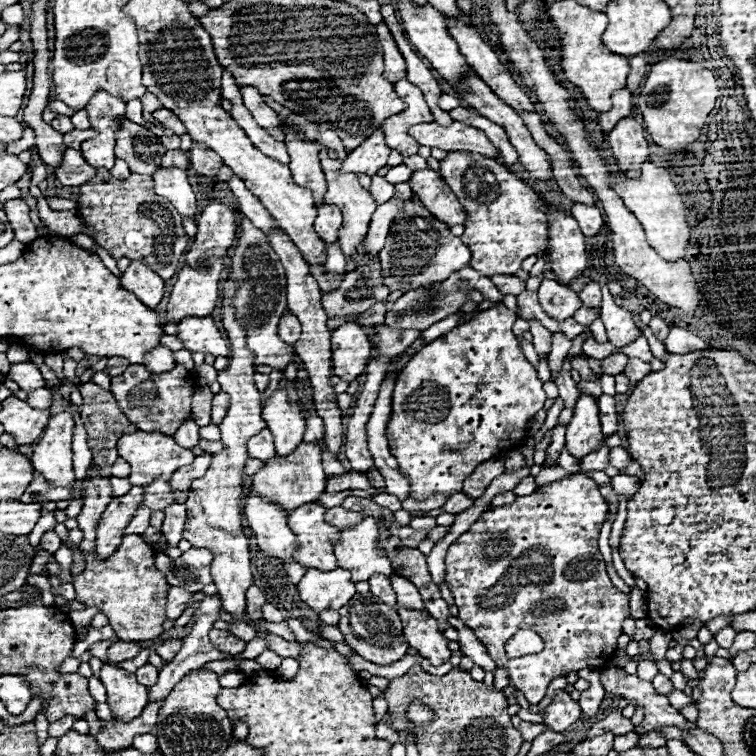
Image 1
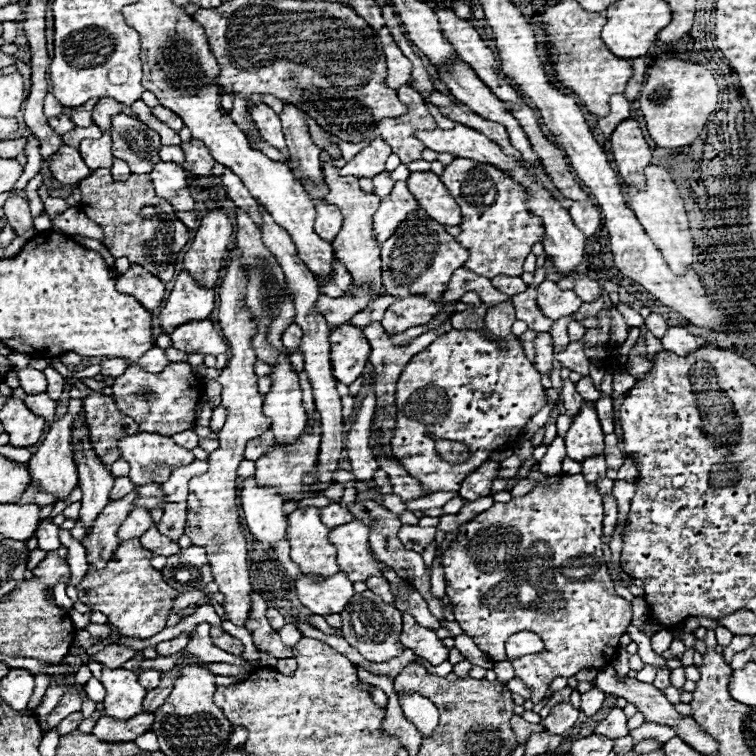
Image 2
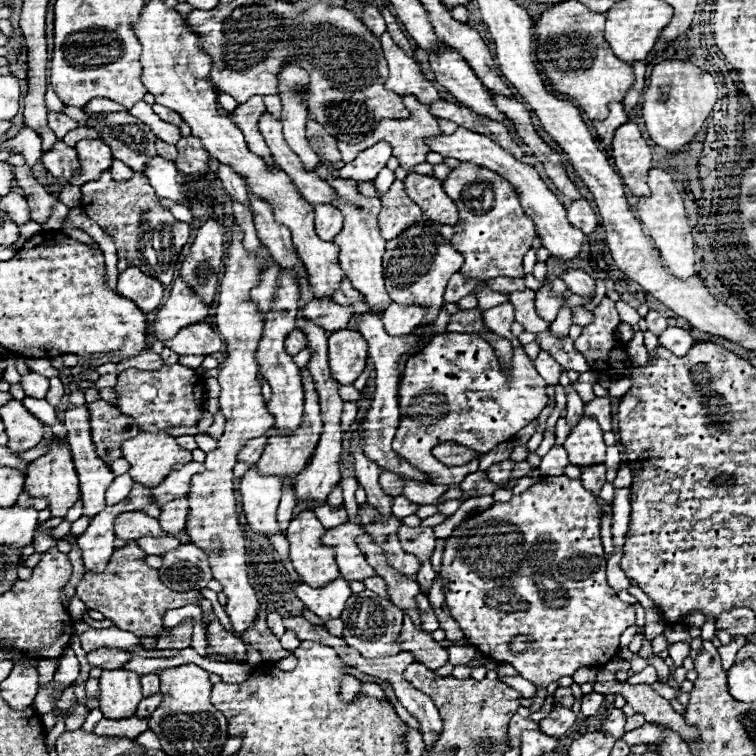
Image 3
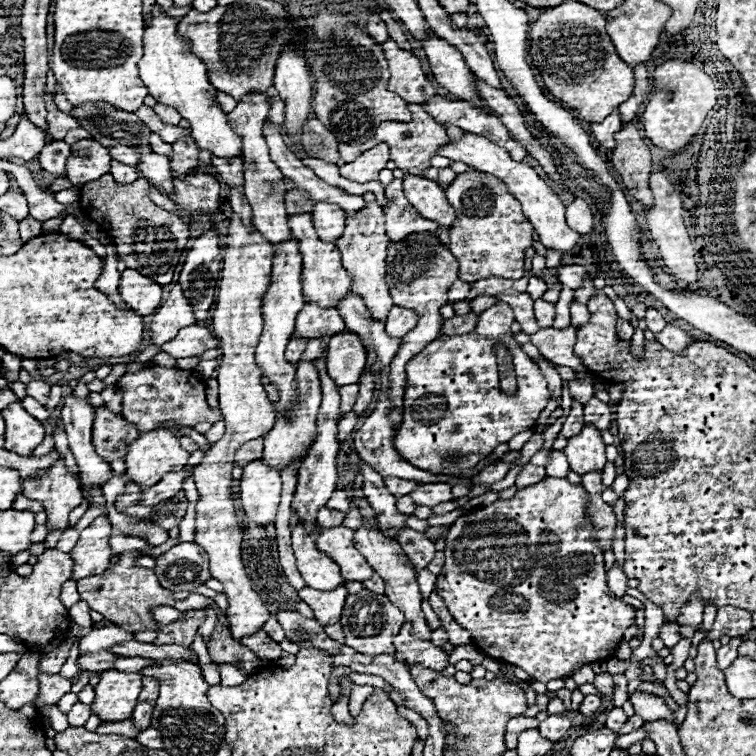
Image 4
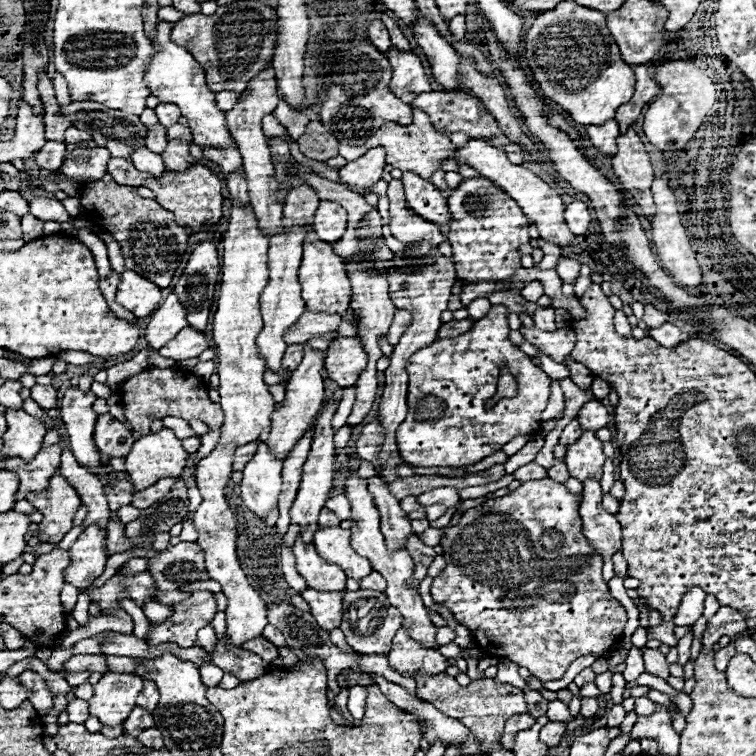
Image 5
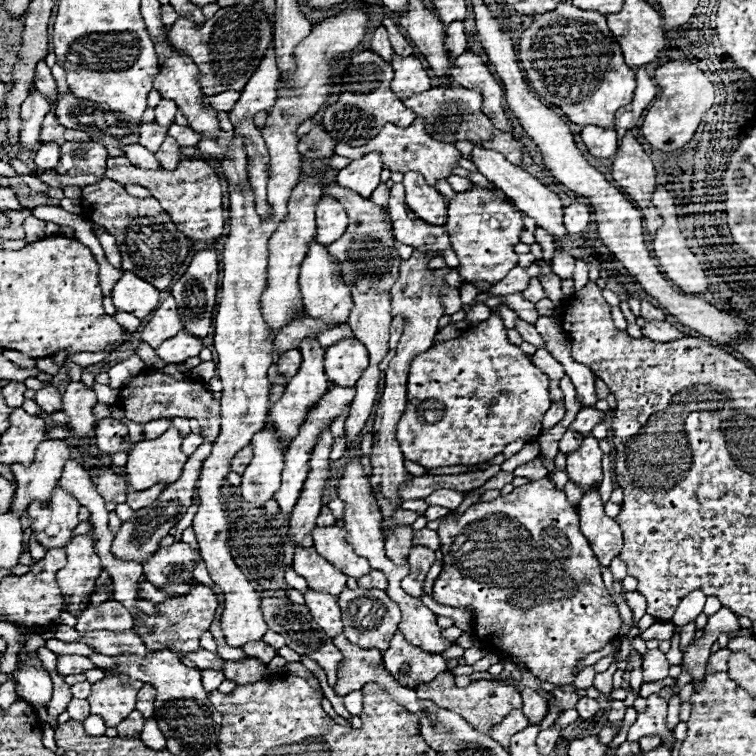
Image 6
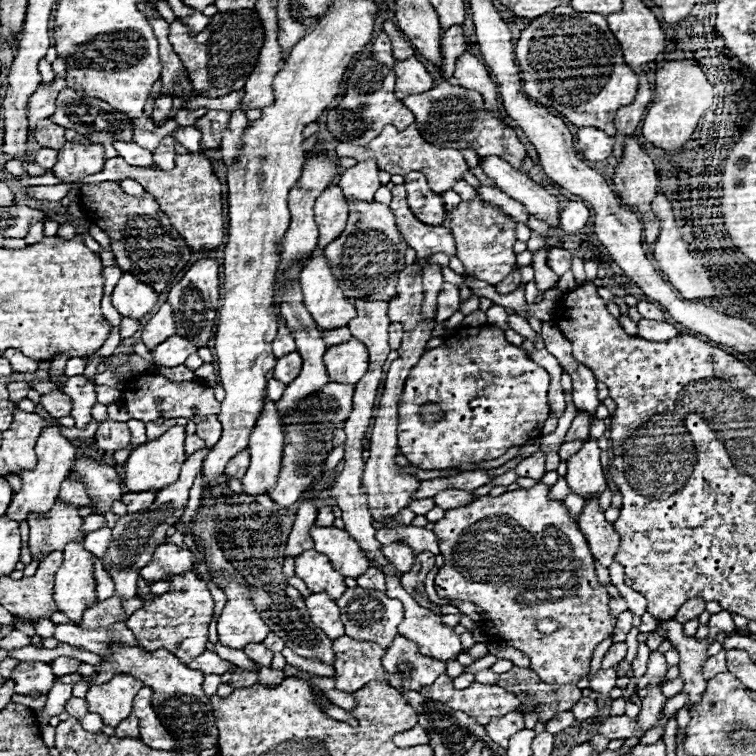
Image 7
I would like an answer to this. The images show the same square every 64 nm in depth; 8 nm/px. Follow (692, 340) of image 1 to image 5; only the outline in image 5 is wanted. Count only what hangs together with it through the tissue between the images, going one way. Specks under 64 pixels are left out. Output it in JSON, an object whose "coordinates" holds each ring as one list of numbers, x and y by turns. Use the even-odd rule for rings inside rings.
{"coordinates":[[668,322,662,324,660,328,650,330,650,336,652,336,658,344,662,344,664,348,678,348,678,344,682,344,682,340,684,340,680,328,676,328,674,324,668,324]]}

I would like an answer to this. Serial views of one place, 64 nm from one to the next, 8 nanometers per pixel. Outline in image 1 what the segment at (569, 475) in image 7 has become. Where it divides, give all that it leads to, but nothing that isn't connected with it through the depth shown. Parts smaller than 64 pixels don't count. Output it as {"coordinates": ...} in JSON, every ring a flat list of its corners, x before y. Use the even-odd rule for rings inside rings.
{"coordinates":[[580,394,574,416,568,422,566,430,566,448,574,458,586,456,586,452,594,452,602,444,602,430,598,418,598,404,594,396]]}

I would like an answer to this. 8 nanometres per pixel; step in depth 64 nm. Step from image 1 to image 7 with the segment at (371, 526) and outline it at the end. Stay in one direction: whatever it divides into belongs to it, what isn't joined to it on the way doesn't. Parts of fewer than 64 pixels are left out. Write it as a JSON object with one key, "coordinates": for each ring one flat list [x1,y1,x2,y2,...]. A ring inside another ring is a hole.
{"coordinates":[[314,526,310,530,310,536,314,538,316,550,322,552,324,556,328,556,332,566,342,576,356,578,362,572,366,572,366,568,370,568,368,558,360,552,358,544,344,530,334,528,334,526,330,526,330,528]]}

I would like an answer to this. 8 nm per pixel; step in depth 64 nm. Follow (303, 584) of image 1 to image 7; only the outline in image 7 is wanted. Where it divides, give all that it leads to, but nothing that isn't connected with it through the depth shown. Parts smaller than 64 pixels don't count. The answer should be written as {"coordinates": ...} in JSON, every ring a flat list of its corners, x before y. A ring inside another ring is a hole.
{"coordinates":[[316,592,304,598,312,622,326,632,330,640,336,640,344,634,344,624,340,622,340,610,336,602,326,592]]}

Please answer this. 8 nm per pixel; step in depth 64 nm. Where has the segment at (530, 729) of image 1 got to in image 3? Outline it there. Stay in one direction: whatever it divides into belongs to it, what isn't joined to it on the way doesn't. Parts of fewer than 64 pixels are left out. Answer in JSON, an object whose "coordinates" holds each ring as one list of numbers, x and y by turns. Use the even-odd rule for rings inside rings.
{"coordinates":[[514,714,510,724,508,724,508,734,510,734,510,746,512,748,518,748,520,746,520,738,522,738,522,732,526,728,538,728,538,722,532,722,528,718,522,718,520,714]]}

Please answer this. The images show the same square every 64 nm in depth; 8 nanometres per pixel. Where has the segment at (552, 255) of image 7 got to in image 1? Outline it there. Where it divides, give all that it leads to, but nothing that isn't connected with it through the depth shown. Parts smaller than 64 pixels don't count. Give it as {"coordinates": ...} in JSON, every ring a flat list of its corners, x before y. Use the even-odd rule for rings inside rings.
{"coordinates":[[590,282,578,294,580,294,580,300,586,308,600,308,602,306,602,294,600,294,600,284,598,282]]}

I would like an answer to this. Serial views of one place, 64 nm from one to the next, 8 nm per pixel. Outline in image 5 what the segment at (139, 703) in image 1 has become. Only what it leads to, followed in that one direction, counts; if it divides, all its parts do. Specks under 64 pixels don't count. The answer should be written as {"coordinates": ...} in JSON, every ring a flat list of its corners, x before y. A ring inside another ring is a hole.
{"coordinates":[[106,672,94,686,94,696,90,698,90,714,100,718,104,726,118,726,136,706,136,696,140,690,140,676]]}

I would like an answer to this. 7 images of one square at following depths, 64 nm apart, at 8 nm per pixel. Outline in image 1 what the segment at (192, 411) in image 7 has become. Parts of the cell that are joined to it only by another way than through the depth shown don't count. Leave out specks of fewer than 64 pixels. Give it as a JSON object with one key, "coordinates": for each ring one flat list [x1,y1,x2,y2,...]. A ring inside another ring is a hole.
{"coordinates":[[130,364,124,374,112,378,112,392,118,400,122,412,136,424,140,430,154,430,166,436,172,436,178,426,190,416,190,400,194,394,194,386,188,380,188,370,176,364,174,370,152,374,142,364]]}

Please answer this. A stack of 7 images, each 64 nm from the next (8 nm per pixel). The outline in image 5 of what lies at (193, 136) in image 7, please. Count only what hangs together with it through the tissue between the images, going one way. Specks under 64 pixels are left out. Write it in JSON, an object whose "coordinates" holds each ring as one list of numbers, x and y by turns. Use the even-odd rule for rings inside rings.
{"coordinates":[[179,123,172,125,168,130,167,140,174,140,176,138,179,138,181,140,192,140,192,133,190,128]]}

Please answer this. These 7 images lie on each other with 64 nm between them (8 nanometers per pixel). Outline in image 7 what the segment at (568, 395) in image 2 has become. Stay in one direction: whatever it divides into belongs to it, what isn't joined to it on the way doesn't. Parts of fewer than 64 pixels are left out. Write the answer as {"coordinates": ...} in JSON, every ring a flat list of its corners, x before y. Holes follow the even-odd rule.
{"coordinates":[[570,440,570,442,564,442,562,446,560,446,560,458,562,460,568,460,574,452,578,452,578,448,582,448,582,440]]}

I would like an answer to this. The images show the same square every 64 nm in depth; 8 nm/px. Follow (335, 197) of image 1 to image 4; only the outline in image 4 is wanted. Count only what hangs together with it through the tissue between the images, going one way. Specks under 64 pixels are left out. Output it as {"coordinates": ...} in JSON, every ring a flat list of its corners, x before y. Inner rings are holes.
{"coordinates":[[368,202,362,212,356,212,354,216,346,214,346,230,336,240,340,252,342,252,342,266,348,270,348,276,352,278,352,292,360,294,364,298,364,304,368,306,372,318,386,320,392,304,392,298,388,294,386,286,386,246,388,238,384,234,384,214,378,202]]}

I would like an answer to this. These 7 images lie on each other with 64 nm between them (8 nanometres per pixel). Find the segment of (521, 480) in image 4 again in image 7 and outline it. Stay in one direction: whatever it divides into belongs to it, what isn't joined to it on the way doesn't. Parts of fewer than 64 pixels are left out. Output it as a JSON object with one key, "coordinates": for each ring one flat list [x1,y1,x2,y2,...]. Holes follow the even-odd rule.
{"coordinates":[[538,450,534,456,522,460,522,462,516,466,514,472,516,472,518,476,524,476,524,478,540,480,540,478,546,474,546,466,544,466,544,462,546,462,546,456,544,456,544,452]]}

